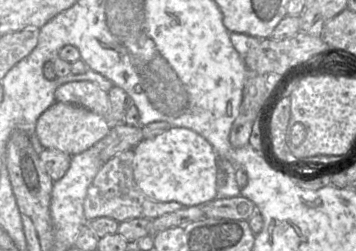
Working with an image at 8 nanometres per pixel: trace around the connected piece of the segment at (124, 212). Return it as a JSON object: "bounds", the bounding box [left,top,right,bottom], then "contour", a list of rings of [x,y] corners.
{"bounds":[84,149,183,223],"contour":[[[133,149],[118,153],[105,162],[91,185],[84,200],[84,215],[86,220],[98,217],[108,217],[118,223],[135,218],[155,219],[164,214],[183,208],[178,202],[158,202],[146,197],[138,188],[133,176]]]}

